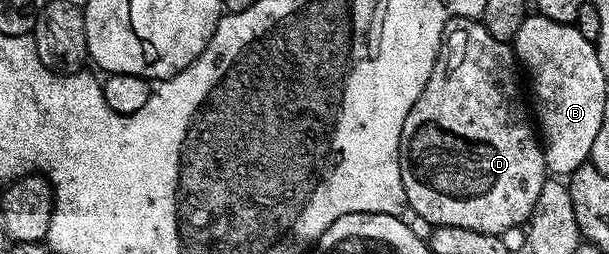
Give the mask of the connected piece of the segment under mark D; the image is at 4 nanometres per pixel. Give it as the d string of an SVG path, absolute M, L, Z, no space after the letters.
M459 16L447 22L431 78L427 78L423 94L419 94L415 106L411 106L411 114L403 122L399 146L406 205L429 226L467 226L467 230L487 234L509 234L520 224L528 225L547 173L545 150L535 135L526 97L525 100L521 97L517 72L519 76L512 47L499 38L491 38L480 19Z

